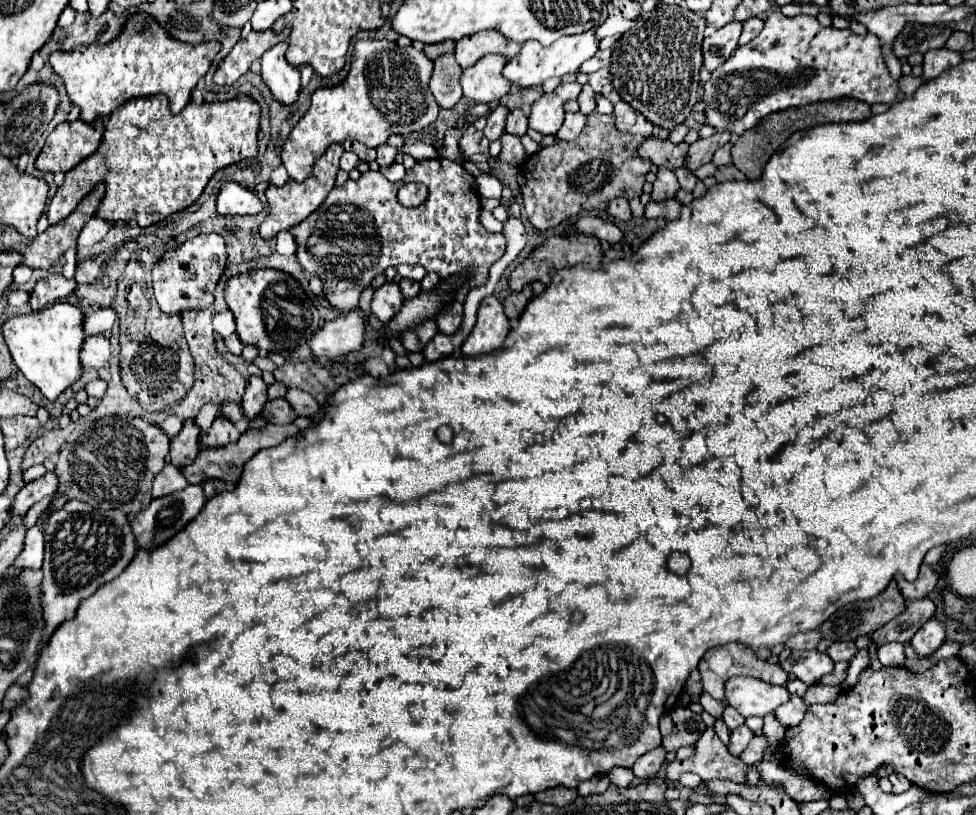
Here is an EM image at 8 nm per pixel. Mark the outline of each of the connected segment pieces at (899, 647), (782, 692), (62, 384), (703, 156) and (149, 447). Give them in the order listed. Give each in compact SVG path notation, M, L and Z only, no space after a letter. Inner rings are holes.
M888 642L878 646L876 656L882 666L904 666L904 644Z
M752 676L728 678L724 684L724 700L742 716L766 716L776 706L788 702L790 692L786 686L768 684Z
M56 302L38 312L12 316L4 324L4 338L14 358L14 364L34 384L44 398L54 402L66 388L82 376L80 352L84 344L84 312L80 306Z
M716 132L716 134L712 134L710 138L700 138L700 140L696 140L694 144L690 144L690 150L688 150L688 158L686 158L686 168L688 170L696 170L696 168L700 168L704 162L710 162L712 160L712 154L720 148L720 146L724 146L724 144L728 144L730 142L730 134L728 132Z
M100 418L80 436L80 440L68 442L60 450L54 468L58 490L52 496L50 506L66 494L66 500L88 502L90 506L100 506L104 510L124 510L124 514L134 516L152 502L152 482L164 468L168 450L168 436L142 418ZM144 444L148 454L144 454Z

